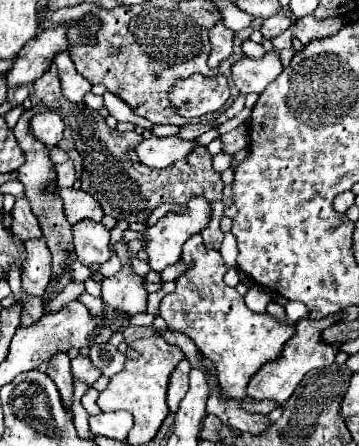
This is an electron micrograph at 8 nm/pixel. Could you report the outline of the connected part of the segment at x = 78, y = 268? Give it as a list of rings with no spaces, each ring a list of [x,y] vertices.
[[[76,259],[76,261],[70,265],[70,269],[68,269],[66,273],[70,273],[74,281],[86,281],[94,271],[90,271],[88,267],[84,267],[84,265],[82,265],[82,263],[78,263],[78,259]]]

